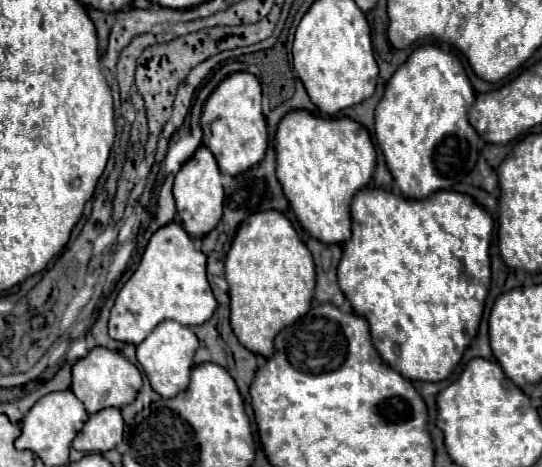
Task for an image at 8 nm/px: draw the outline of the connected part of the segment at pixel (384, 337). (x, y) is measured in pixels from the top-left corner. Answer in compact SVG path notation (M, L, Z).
M363 188L355 194L355 198L351 202L351 218L353 218L353 236L351 236L349 242L345 242L345 246L343 246L345 252L343 252L341 262L337 266L339 288L349 298L355 314L361 314L361 316L367 318L373 346L375 346L375 350L379 352L379 356L383 358L383 362L387 366L401 372L409 380L425 380L425 382L445 380L453 372L455 364L461 360L469 342L475 338L481 316L483 316L483 306L485 306L485 298L487 298L489 282L491 282L489 242L491 242L491 230L494 226L491 216L469 194L459 194L459 192L453 192L453 190L439 190L431 198L413 200L413 198L395 196L393 192L389 192L385 188Z

